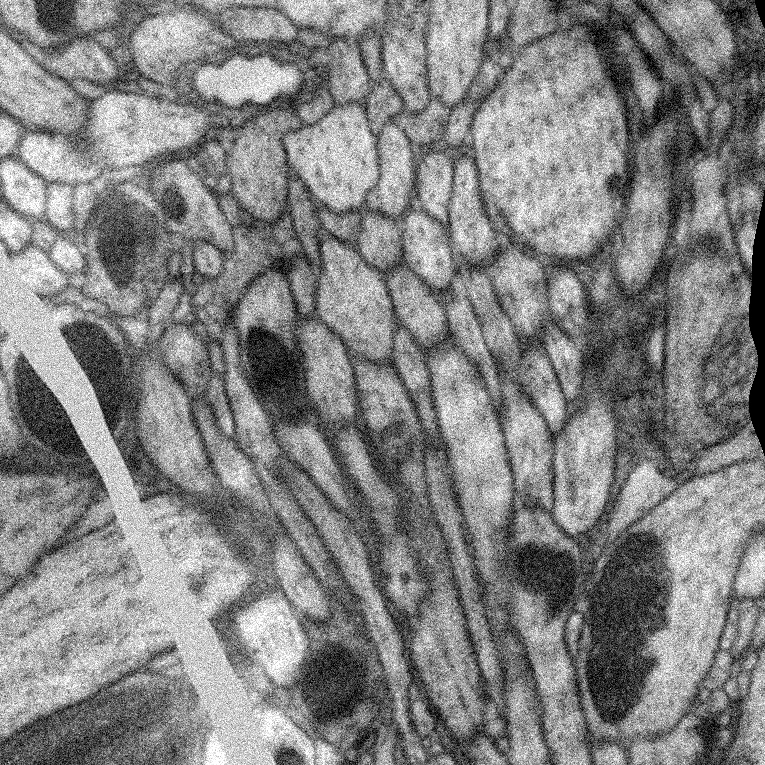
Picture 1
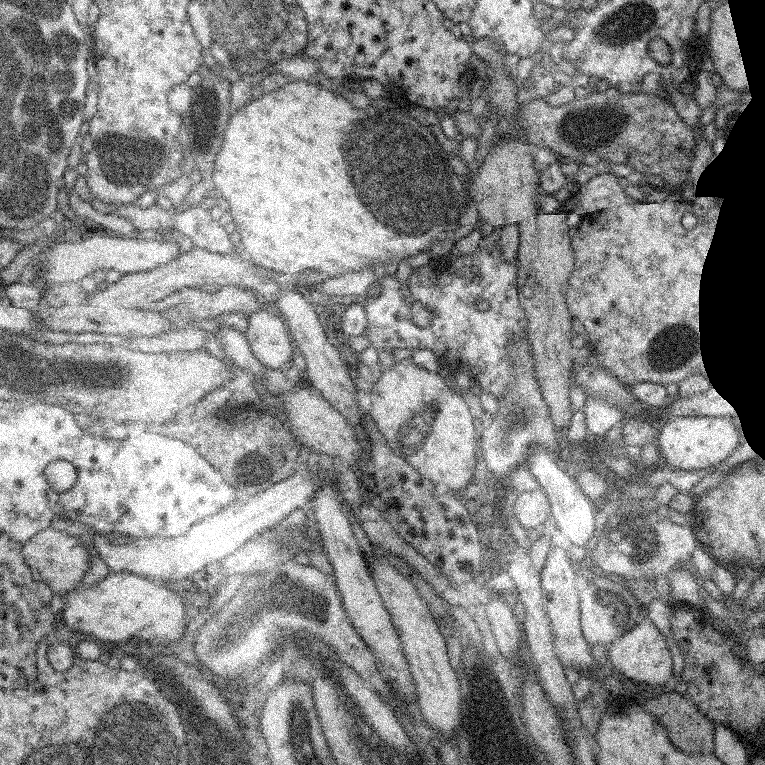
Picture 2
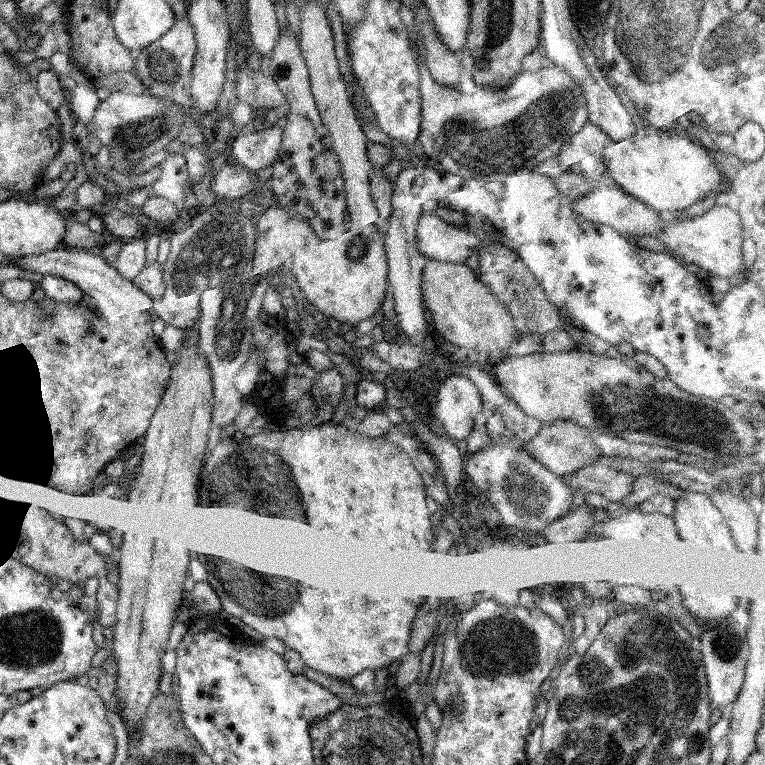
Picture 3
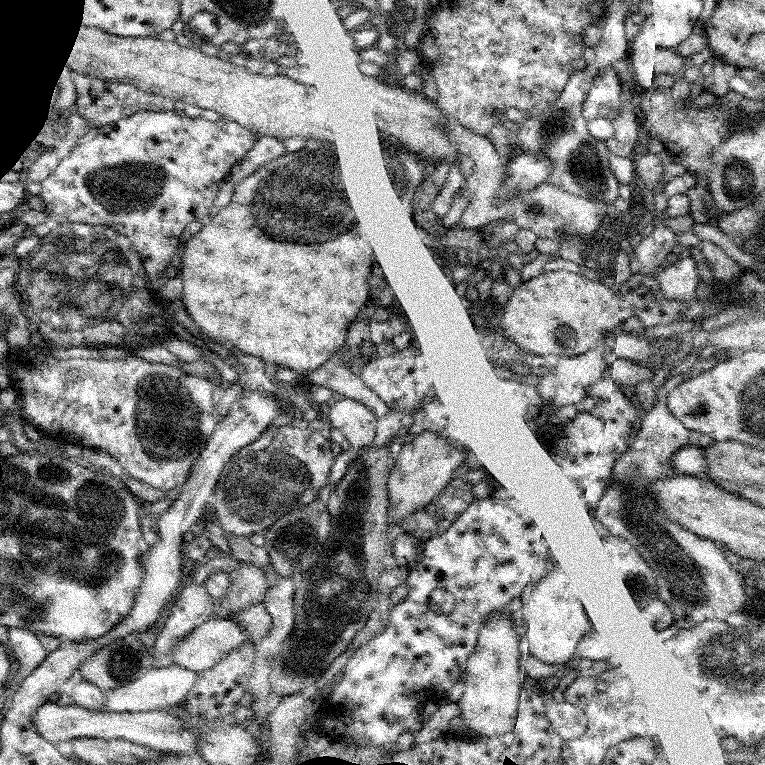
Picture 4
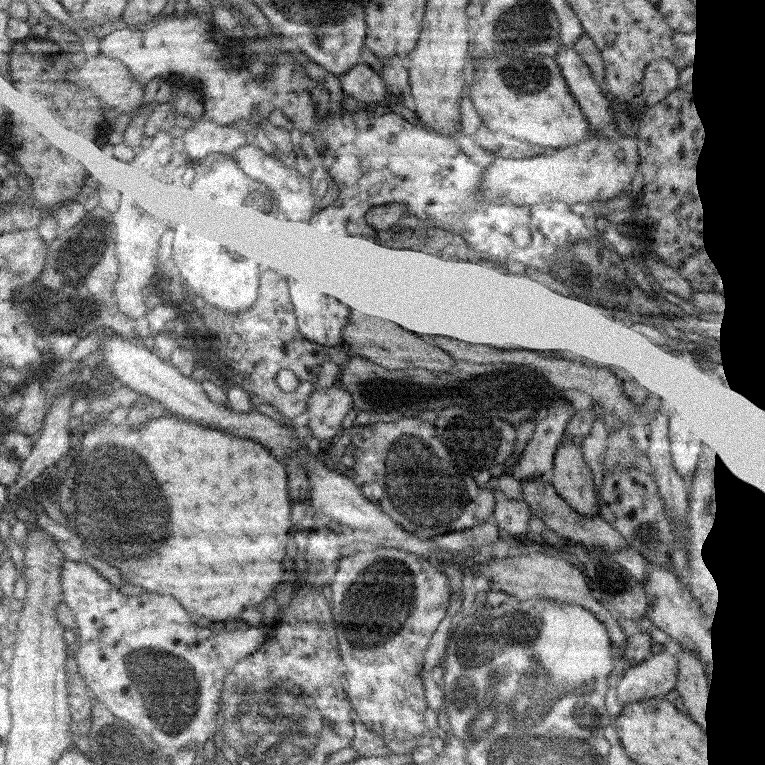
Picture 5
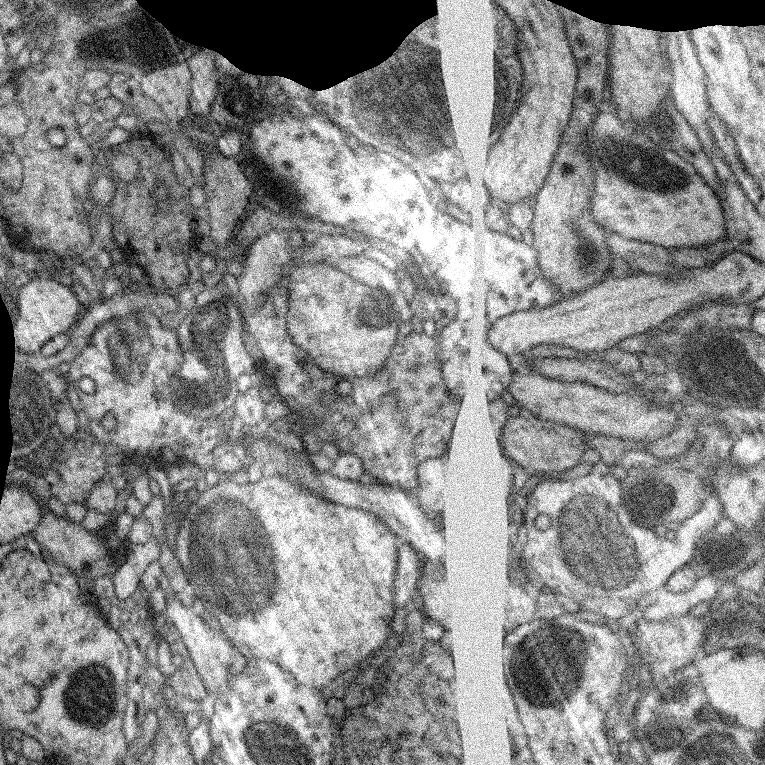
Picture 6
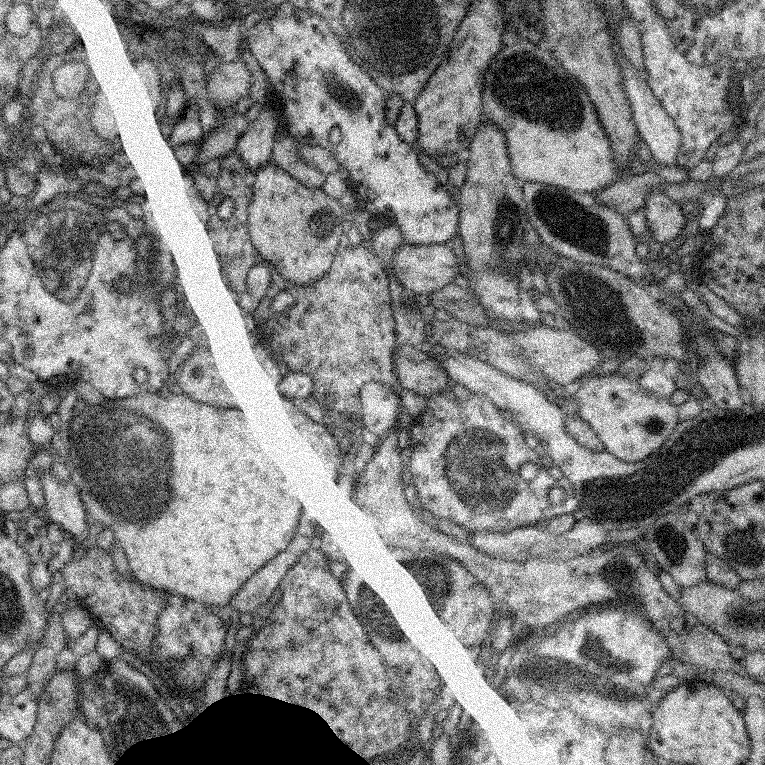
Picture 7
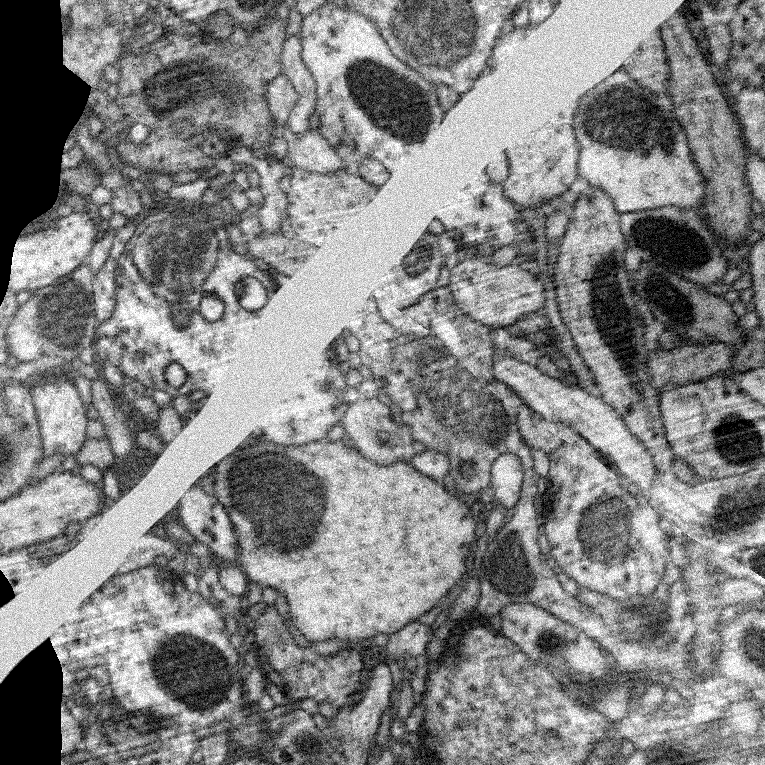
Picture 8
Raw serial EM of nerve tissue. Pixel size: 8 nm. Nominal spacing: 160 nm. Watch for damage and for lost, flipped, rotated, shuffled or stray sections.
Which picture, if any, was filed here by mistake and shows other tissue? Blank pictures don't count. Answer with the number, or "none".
1

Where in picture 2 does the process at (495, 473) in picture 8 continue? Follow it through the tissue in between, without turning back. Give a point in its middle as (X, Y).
(267, 334)

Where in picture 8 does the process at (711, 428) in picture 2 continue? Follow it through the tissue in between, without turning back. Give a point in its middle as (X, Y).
(32, 261)

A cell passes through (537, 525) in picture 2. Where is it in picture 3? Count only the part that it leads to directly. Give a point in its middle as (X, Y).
(231, 183)

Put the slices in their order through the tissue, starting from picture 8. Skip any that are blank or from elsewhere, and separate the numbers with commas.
8, 7, 6, 5, 4, 3, 2

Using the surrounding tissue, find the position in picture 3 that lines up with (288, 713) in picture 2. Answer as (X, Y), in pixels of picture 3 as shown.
(501, 33)

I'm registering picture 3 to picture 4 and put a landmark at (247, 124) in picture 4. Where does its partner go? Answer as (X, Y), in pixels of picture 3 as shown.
(177, 608)

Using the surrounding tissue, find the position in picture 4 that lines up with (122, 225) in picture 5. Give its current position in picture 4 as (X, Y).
(609, 228)

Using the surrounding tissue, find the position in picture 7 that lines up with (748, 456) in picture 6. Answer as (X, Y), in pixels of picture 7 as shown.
(638, 409)

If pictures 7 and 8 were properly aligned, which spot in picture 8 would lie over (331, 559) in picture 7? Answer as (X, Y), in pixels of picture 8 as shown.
(495, 609)

